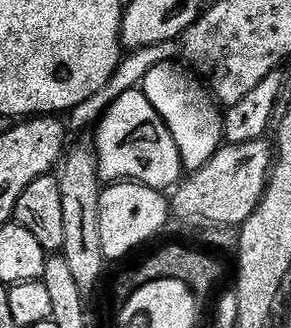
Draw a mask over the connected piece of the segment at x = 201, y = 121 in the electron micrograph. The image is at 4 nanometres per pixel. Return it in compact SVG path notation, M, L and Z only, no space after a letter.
M171 60L151 68L142 82L142 92L166 123L170 135L174 135L181 166L185 170L195 171L210 163L210 159L225 144L224 113L205 82L191 68L178 64Z

